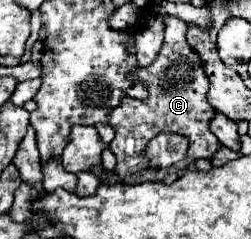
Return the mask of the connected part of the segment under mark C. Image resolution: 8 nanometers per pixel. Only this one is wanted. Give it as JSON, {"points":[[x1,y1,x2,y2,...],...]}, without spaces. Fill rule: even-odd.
{"points":[[167,17,163,19,165,25,165,41,161,47,159,57,155,59,155,65,151,69,137,69,135,77,139,81,145,81,149,89,147,101,137,101,131,97,125,97,117,109,109,115,109,125,117,131,115,139,111,141,109,149,117,157,115,173,121,183,137,183,137,181,161,181,167,173,177,173,179,169,185,169,189,163,201,159,201,157,213,157,221,145,217,143,217,137,209,129,209,121,215,115,211,105,207,103,207,89,209,81,203,71,201,59,195,51,191,51,185,33,187,23,179,17],[159,133,177,133,189,139,189,149,183,161,167,167,167,169,153,169,153,175,137,175,145,173,149,169,149,163,145,161,145,149,147,143,157,137]]}

